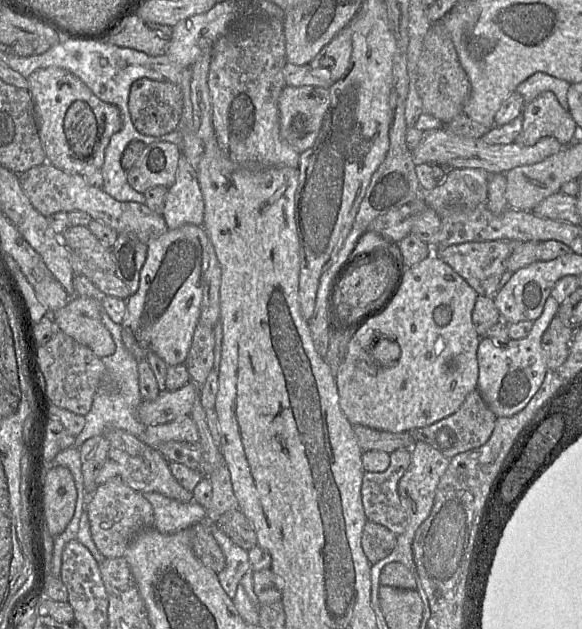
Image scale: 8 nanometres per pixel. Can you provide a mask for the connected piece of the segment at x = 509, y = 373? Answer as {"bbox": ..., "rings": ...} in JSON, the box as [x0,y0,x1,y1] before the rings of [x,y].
{"bbox":[477,296,559,417],"rings":[[[549,296],[541,316],[533,322],[527,337],[510,339],[506,344],[496,344],[489,337],[481,338],[477,349],[477,390],[496,417],[508,417],[518,413],[541,386],[547,372],[541,339],[558,310],[559,304]]]}

